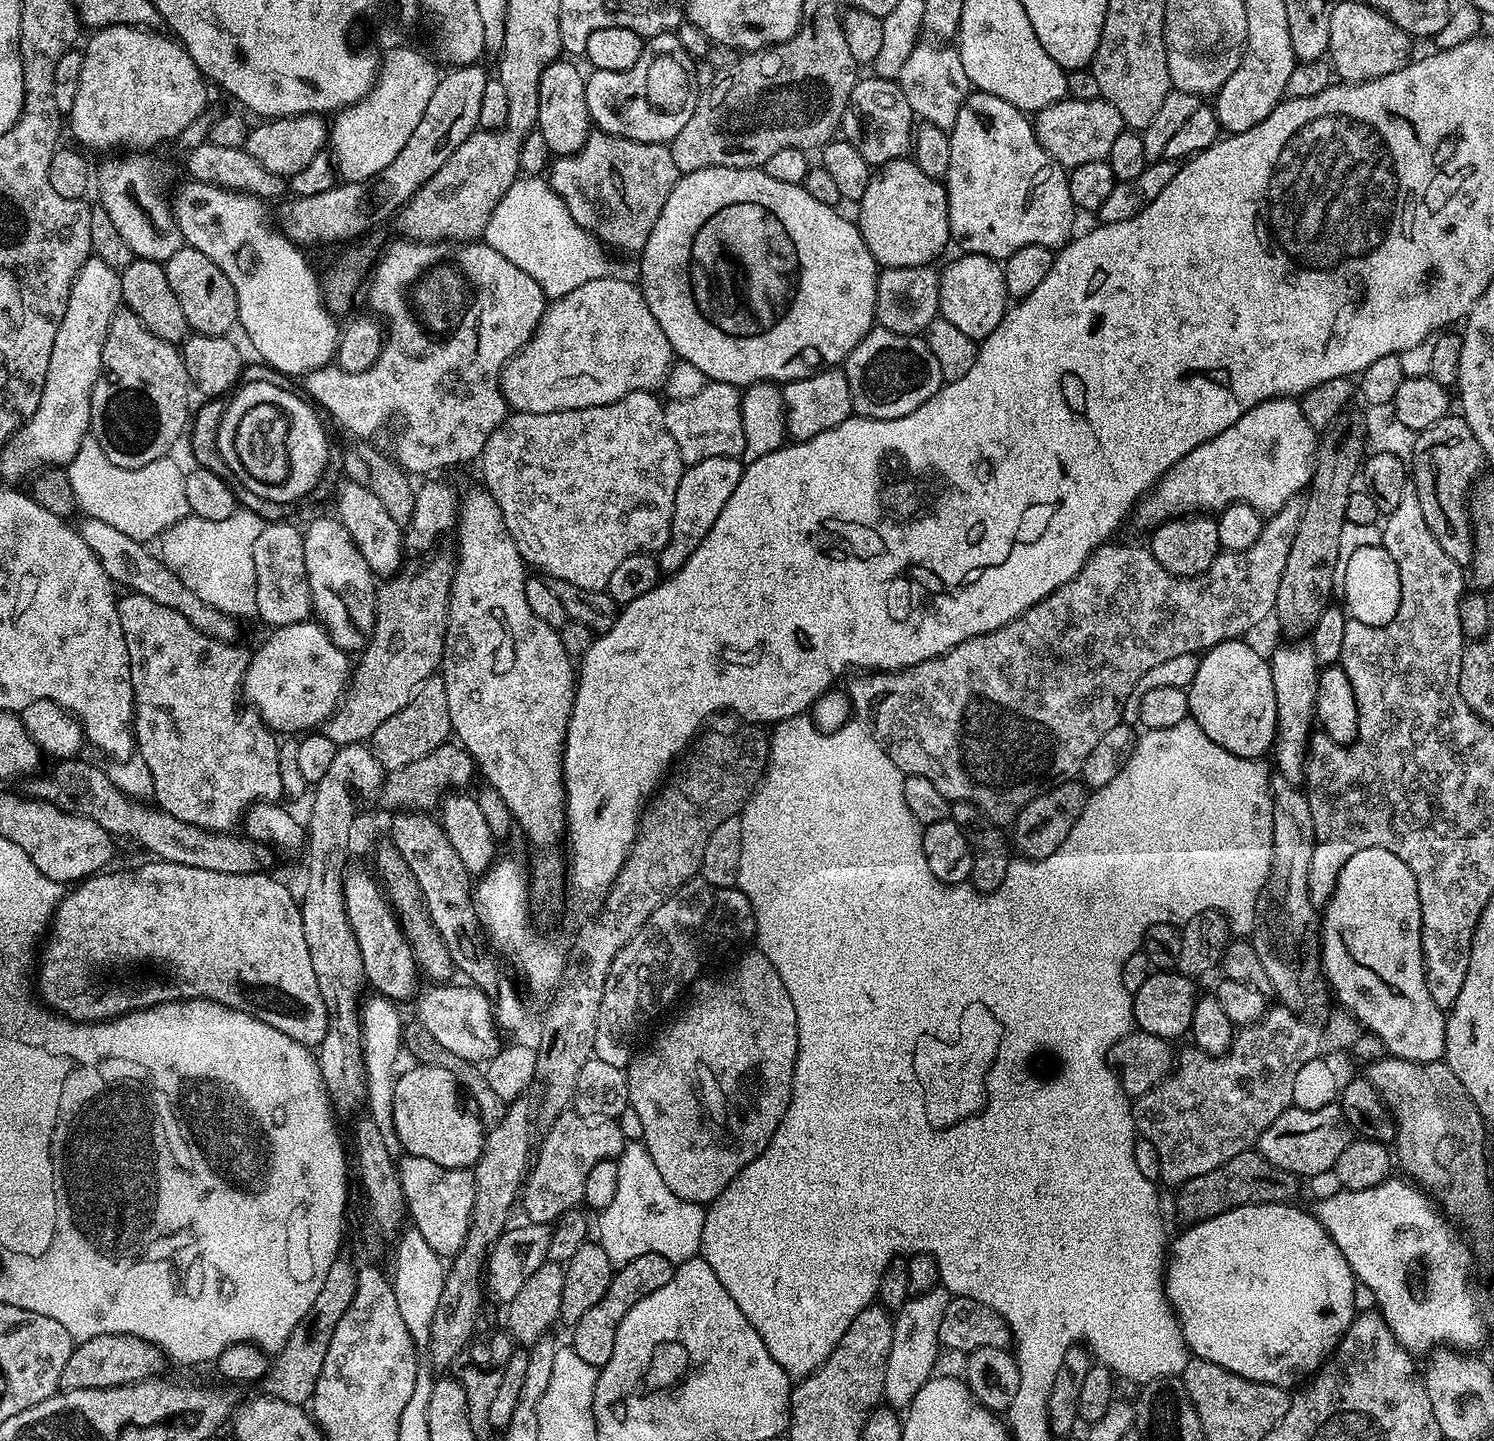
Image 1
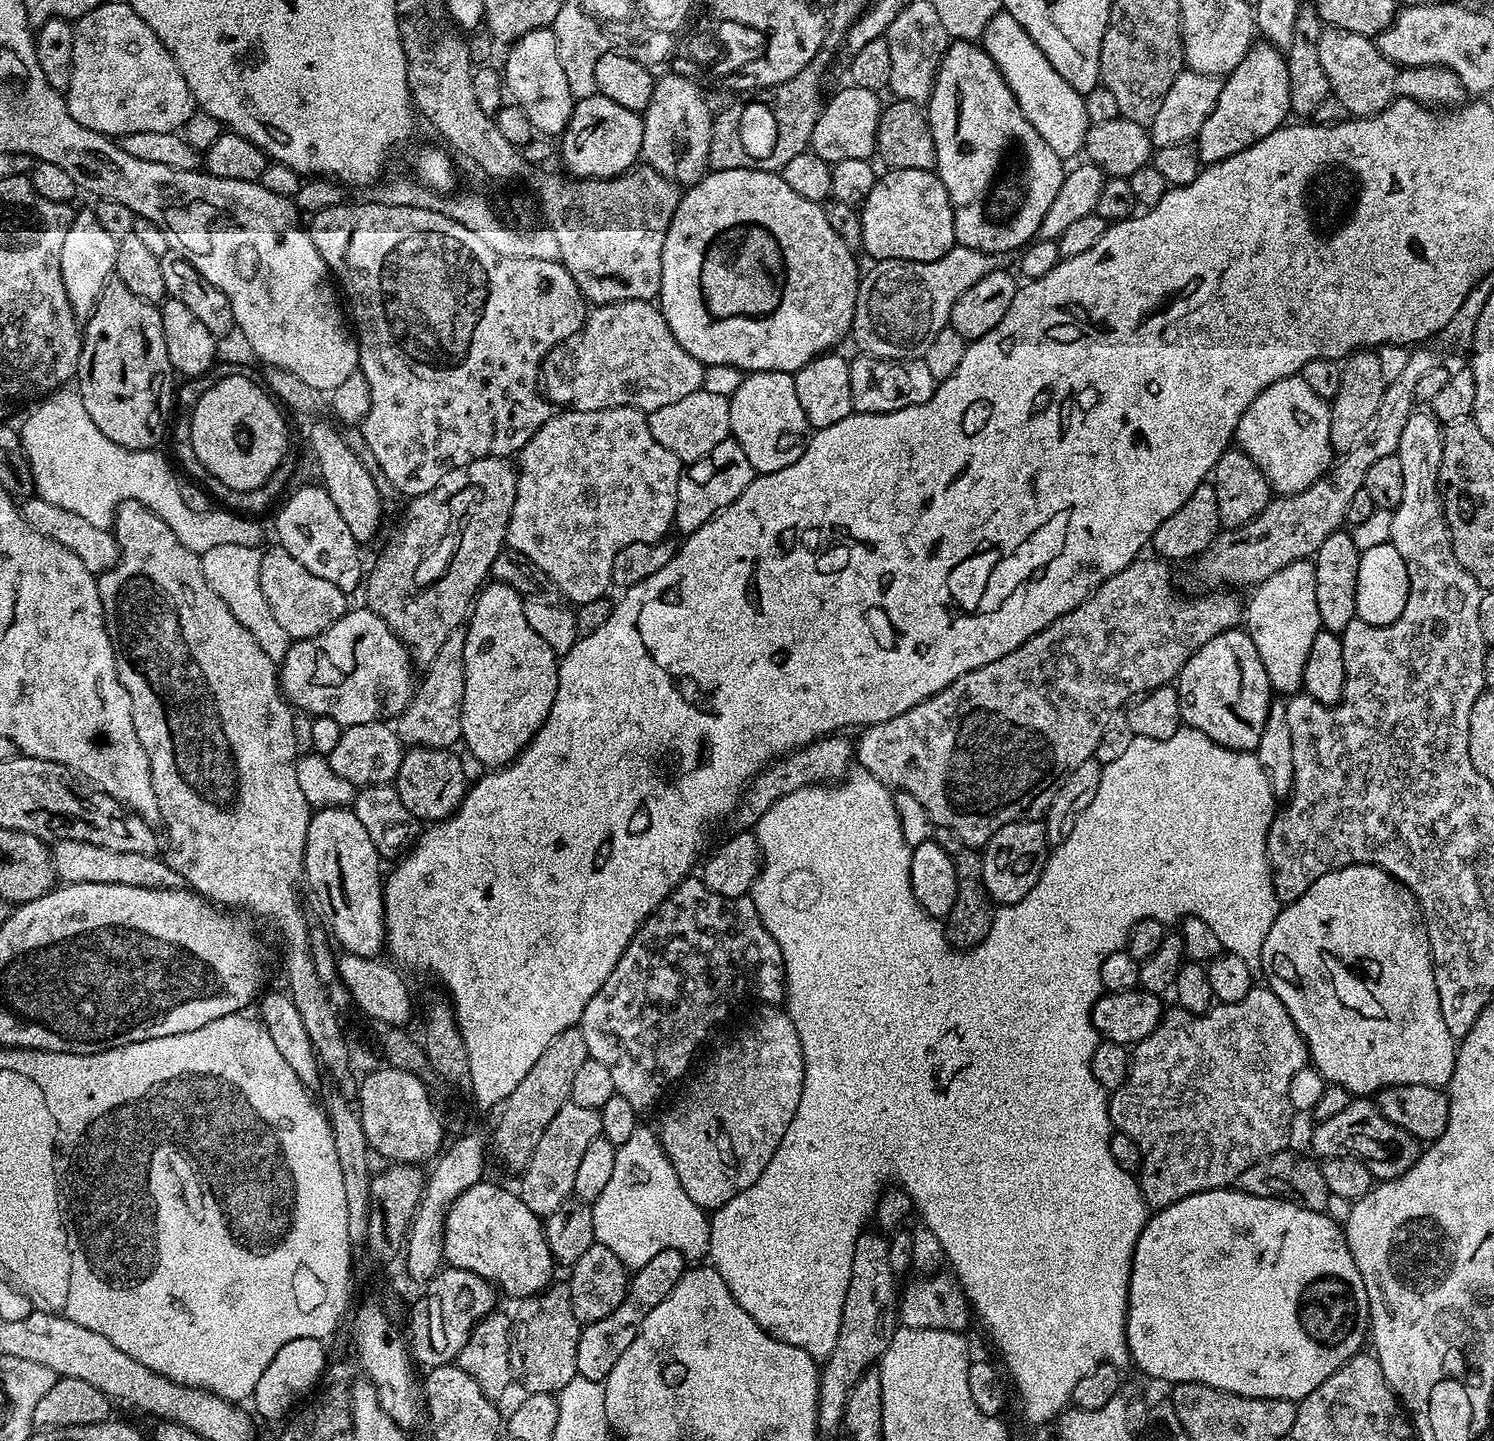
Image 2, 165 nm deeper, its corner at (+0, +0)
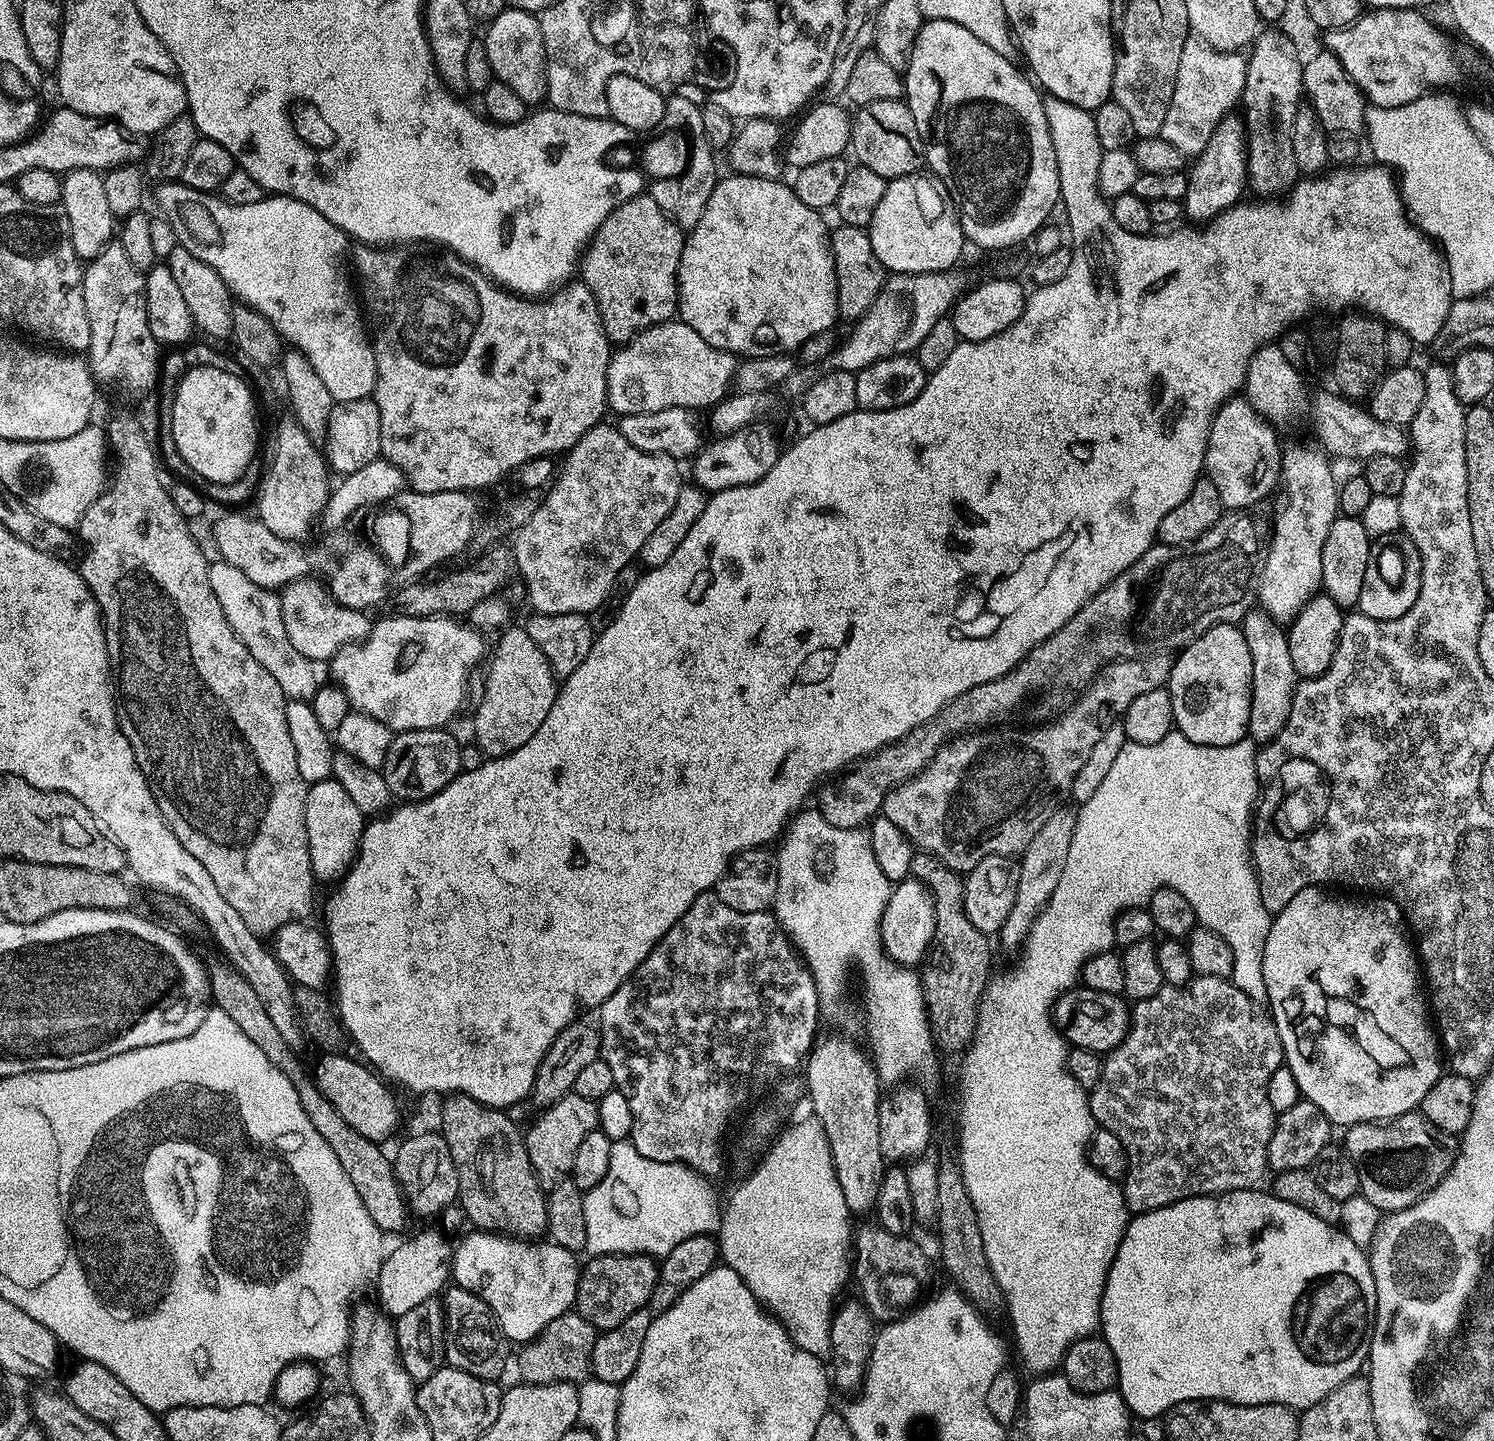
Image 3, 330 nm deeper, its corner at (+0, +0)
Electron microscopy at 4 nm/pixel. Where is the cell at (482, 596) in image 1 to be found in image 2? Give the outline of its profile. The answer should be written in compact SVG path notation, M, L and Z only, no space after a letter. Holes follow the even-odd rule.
M490 584L480 588L466 620L461 734L463 747L482 761L485 769L495 770L511 764L547 722L558 690L558 657L534 630L530 630L521 593L515 592L509 584Z

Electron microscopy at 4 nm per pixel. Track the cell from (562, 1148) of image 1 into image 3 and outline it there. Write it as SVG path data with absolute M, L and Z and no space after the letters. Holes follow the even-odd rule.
M575 1094L564 1096L545 1109L540 1118L523 1133L524 1145L530 1154L530 1162L536 1176L540 1179L540 1187L551 1190L557 1183L571 1173L574 1158L578 1158L578 1146L586 1134L597 1131L597 1101L587 1100Z

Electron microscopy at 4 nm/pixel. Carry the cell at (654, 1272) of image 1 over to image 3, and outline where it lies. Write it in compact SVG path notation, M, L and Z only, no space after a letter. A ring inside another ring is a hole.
M695 1236L686 1238L686 1242L678 1242L670 1254L659 1261L660 1277L656 1280L654 1294L648 1302L648 1307L630 1314L626 1322L613 1328L605 1328L599 1333L592 1351L591 1375L602 1382L623 1384L630 1374L634 1374L634 1366L638 1366L638 1354L642 1354L642 1342L646 1342L646 1330L650 1330L653 1315L664 1312L686 1291L702 1274L706 1274L718 1264L718 1244L712 1236Z

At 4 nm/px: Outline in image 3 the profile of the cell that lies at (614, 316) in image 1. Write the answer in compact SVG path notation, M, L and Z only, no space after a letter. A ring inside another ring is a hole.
M679 318L655 324L652 328L637 332L609 355L607 407L611 411L613 408L620 416L667 408L711 409L724 399L737 363L733 353L710 346L698 330Z

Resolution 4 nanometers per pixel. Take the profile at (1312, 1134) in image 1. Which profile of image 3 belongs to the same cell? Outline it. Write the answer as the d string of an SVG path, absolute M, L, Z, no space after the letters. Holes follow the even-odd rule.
M1419 1111L1407 1112L1401 1116L1396 1116L1393 1120L1382 1120L1373 1124L1354 1124L1351 1125L1351 1127L1349 1127L1345 1132L1348 1133L1344 1136L1342 1147L1344 1151L1347 1152L1348 1157L1350 1157L1351 1160L1362 1169L1362 1194L1365 1198L1372 1202L1381 1213L1384 1214L1389 1212L1397 1212L1403 1208L1409 1208L1409 1206L1413 1204L1415 1200L1420 1199L1425 1192L1429 1192L1429 1190L1431 1190L1434 1186L1438 1186L1438 1182L1442 1182L1442 1178L1445 1174L1452 1169L1452 1161L1456 1159L1456 1154L1458 1151L1457 1141L1453 1139L1449 1133L1433 1128L1432 1124Z

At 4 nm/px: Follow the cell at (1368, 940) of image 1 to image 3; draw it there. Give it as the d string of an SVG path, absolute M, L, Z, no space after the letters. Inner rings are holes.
M1320 886L1298 890L1298 894L1294 894L1294 898L1290 898L1290 902L1286 902L1286 906L1282 906L1282 910L1273 915L1270 934L1266 938L1266 946L1264 947L1264 953L1262 954L1262 978L1264 979L1266 994L1268 995L1266 1004L1272 1013L1272 1020L1276 1024L1276 1029L1278 1030L1278 1038L1284 1047L1284 1064L1293 1072L1294 1081L1297 1082L1299 1088L1299 1095L1303 1097L1303 1099L1310 1101L1314 1106L1318 1106L1318 1108L1322 1110L1322 1114L1326 1116L1333 1126L1339 1126L1339 1124L1344 1124L1343 1126L1373 1124L1382 1120L1393 1120L1396 1116L1401 1116L1407 1112L1417 1111L1421 1102L1426 1098L1430 1086L1434 1086L1434 1082L1438 1082L1442 1075L1442 1069L1440 1069L1440 1060L1442 1064L1442 1045L1438 1039L1437 1029L1430 1023L1430 1004L1426 999L1425 989L1422 987L1422 964L1418 959L1418 952L1414 947L1413 937L1406 927L1406 917L1400 905L1397 904L1395 900L1391 898L1376 898L1380 900L1351 900L1348 896L1331 896L1328 892L1331 891L1325 890Z

